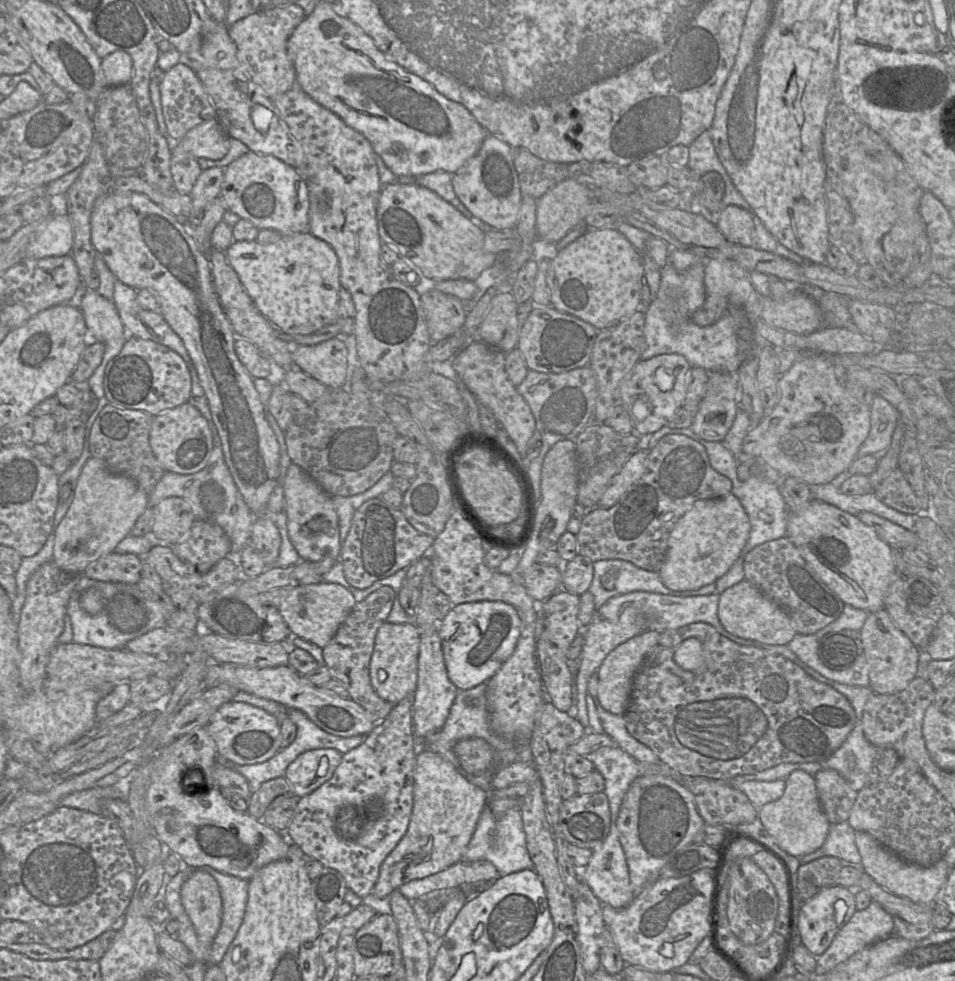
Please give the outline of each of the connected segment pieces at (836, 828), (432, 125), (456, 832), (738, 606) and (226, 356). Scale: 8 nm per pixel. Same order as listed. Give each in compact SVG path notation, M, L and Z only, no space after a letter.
M848 822L830 823L824 844L816 851L798 859L802 865L824 856L836 857L855 866L861 866L862 859L855 843L855 831Z
M320 1L310 15L305 16L294 29L287 42L287 53L295 68L296 83L317 103L339 116L348 126L361 133L371 144L376 155L381 157L385 165L396 176L419 176L446 171L455 174L458 170L477 154L488 133L476 118L461 104L453 102L440 94L435 87L423 78L408 72L397 63L389 60L376 47L373 40L348 18L337 14L331 9L330 3Z
M421 748L416 758L413 789L413 809L407 832L383 861L372 894L387 898L402 884L440 872L463 859L484 808L488 806L489 793L470 783L466 775L440 754Z
M747 580L720 594L718 617L725 630L731 634L765 644L787 645L796 635L794 625L784 610Z
M110 191L96 200L91 213L91 243L97 255L102 257L104 263L115 278L120 280L122 283L135 288L136 290L147 288L154 294L159 304L158 311L162 314L169 326L181 338L196 368L199 382L203 387L205 396L208 400L213 423L221 440L224 459L233 477L233 480L245 503L248 505L254 516L257 517L263 515L266 512L267 503L272 492L280 484L280 446L267 420L266 406L262 403L260 396L254 386L254 378L247 372L235 353L234 343L237 339L237 335L234 332L234 329L216 293L208 257L201 251L196 240L187 231L184 223L182 223L176 216L163 209L161 206L152 202L145 195L136 192Z

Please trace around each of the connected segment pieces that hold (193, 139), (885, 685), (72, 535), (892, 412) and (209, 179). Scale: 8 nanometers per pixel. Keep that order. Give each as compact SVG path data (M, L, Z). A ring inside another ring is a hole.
M213 118L190 130L179 140L179 144L172 148L172 154L220 160L227 155L229 148L230 137L219 121Z
M886 610L869 613L860 630L869 670L869 688L877 694L895 694L916 677L920 649L895 625Z
M91 457L83 466L71 505L56 529L54 562L65 571L82 575L88 564L113 552L118 543L131 533L137 519L147 509L148 500L149 495L134 480L109 471L103 460Z
M874 395L870 406L871 428L858 450L858 456L887 450L890 447L899 418L899 412L891 403L880 395Z
M225 167L204 169L198 177L189 196L194 207L203 215L207 206L220 195Z

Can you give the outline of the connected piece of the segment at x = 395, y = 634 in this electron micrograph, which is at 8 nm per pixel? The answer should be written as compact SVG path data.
M383 623L377 631L370 660L370 680L374 690L385 701L396 705L413 695L418 680L420 631L411 623Z

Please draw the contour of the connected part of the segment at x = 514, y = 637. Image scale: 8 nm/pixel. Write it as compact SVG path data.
M501 601L454 605L438 623L448 677L459 691L486 683L513 654L521 631L515 608Z

